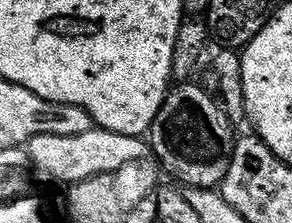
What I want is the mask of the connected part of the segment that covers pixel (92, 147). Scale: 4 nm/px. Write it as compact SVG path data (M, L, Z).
M93 126L86 134L59 136L58 134L41 134L33 136L26 145L27 159L37 169L43 170L56 180L67 186L75 186L95 176L106 176L117 172L128 162L143 160L146 156L146 144L141 137L130 134L118 134L114 130L106 130Z

